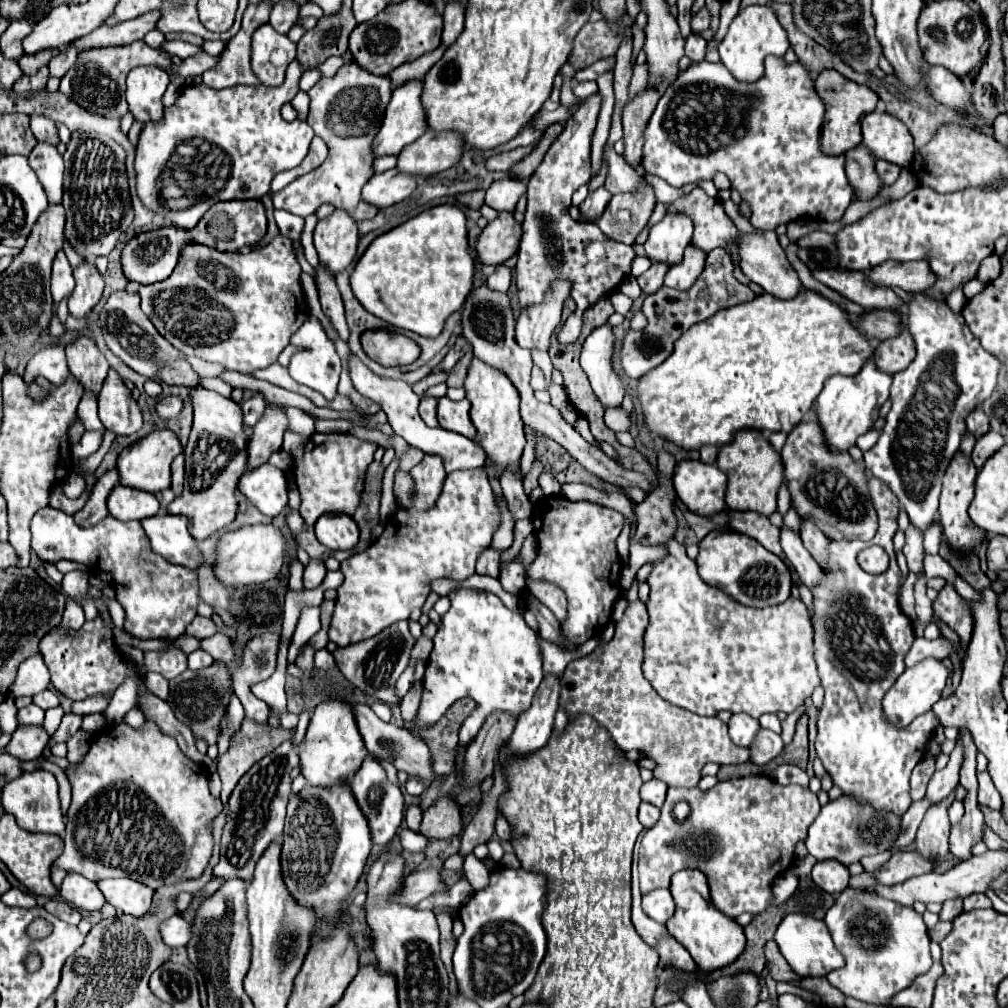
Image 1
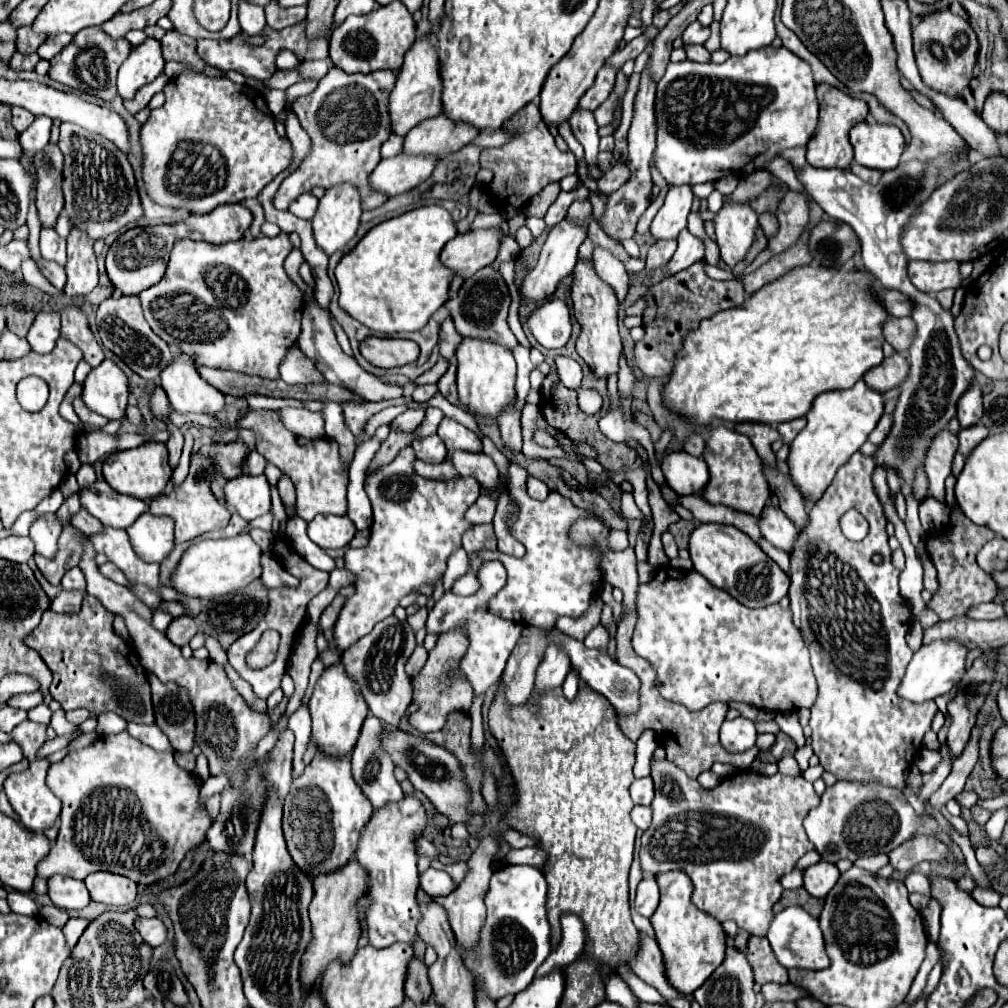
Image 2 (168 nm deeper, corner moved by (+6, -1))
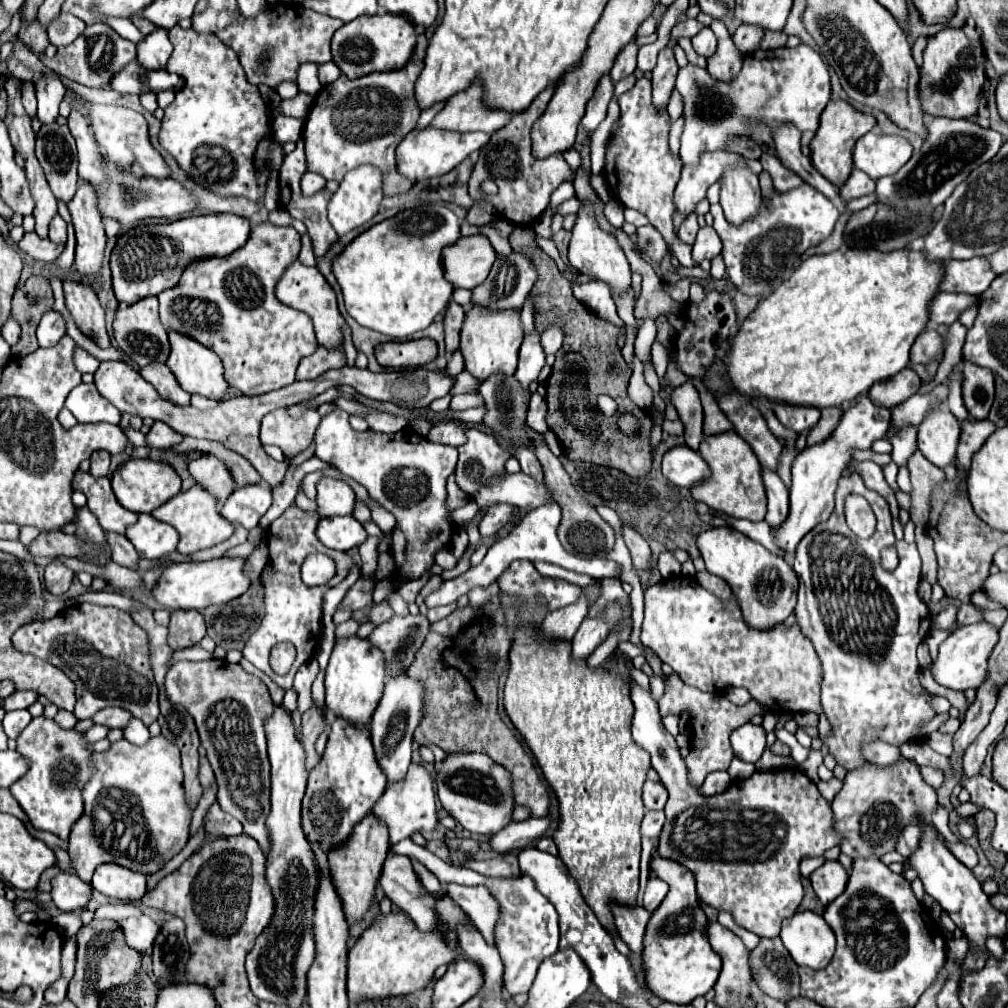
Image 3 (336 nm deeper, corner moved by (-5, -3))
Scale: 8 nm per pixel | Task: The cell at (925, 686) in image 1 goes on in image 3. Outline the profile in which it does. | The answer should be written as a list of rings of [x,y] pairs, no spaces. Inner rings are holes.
[[[979,621],[973,625],[957,627],[939,647],[939,657],[933,661],[933,677],[941,685],[965,691],[965,689],[977,689],[983,683],[983,677],[987,675],[987,657],[991,655],[991,649],[995,647],[995,641],[999,641],[999,627]]]

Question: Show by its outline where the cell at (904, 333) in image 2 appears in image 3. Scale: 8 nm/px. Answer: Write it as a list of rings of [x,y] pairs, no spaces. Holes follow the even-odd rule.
[[[929,327],[923,335],[917,337],[917,341],[911,347],[911,363],[927,365],[933,359],[943,357],[943,339],[937,333],[935,327]]]

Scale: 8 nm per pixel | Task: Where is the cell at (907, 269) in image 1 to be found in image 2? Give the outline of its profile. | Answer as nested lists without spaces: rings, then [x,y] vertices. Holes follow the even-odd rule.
[[[908,261],[908,277],[914,283],[916,289],[936,295],[942,289],[948,287],[962,287],[962,279],[958,275],[958,265],[956,261],[948,263],[930,263],[930,261]]]

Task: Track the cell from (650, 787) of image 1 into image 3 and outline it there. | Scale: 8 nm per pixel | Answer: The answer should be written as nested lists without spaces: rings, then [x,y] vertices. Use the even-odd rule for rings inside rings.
[[[645,781],[645,785],[643,785],[645,809],[663,809],[665,801],[667,801],[667,789],[661,783]]]

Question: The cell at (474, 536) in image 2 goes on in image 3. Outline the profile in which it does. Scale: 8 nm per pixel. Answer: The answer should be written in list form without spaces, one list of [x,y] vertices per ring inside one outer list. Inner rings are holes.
[[[493,505],[487,515],[483,517],[481,525],[479,525],[479,531],[481,535],[495,535],[501,527],[505,527],[515,515],[515,507],[511,505]]]

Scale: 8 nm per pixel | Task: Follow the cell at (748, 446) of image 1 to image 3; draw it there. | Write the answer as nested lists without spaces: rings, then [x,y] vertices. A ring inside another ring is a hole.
[[[725,431],[719,435],[705,437],[703,445],[699,447],[699,453],[707,461],[711,477],[691,487],[693,499],[709,505],[715,511],[723,511],[735,519],[763,521],[767,513],[767,497],[761,479],[761,465],[749,443],[741,439],[735,431]]]

